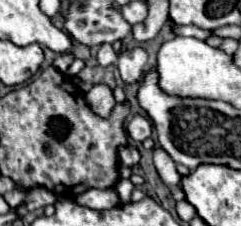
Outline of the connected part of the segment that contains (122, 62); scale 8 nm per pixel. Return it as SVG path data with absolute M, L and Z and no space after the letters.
M133 48L133 50L123 50L119 54L119 72L121 72L121 80L125 84L135 84L141 82L143 76L143 68L147 64L147 52L143 48Z

